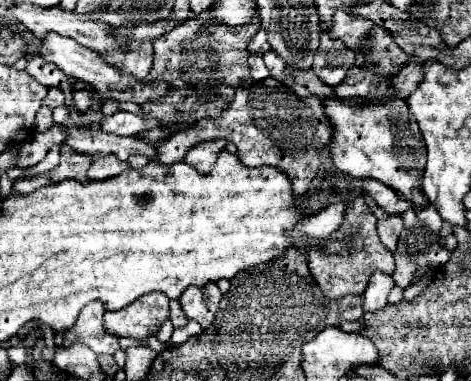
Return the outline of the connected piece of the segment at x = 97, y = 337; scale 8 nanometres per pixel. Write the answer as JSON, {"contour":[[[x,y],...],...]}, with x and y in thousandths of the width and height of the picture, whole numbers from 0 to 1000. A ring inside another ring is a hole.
{"contour":[[[191,793],[187,808],[178,808],[178,829],[166,829],[161,850],[140,866],[136,903],[174,898],[204,929],[242,929],[251,908],[251,887],[217,856],[217,798]]]}

